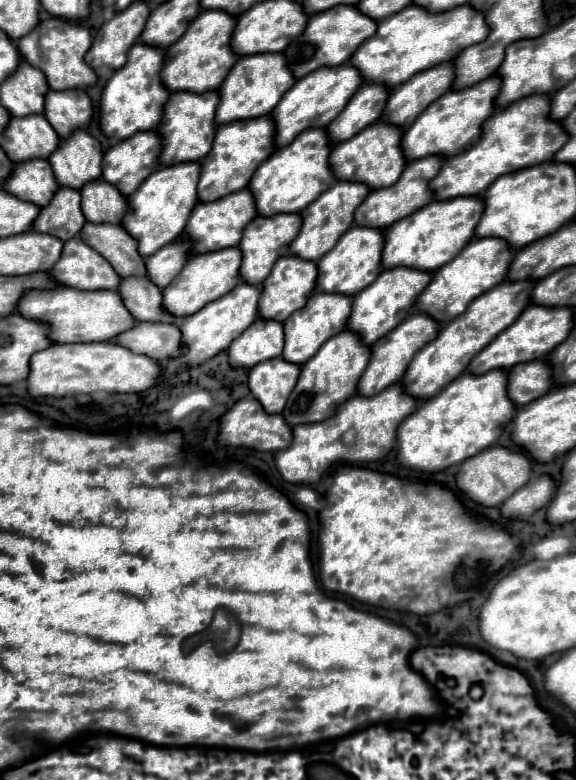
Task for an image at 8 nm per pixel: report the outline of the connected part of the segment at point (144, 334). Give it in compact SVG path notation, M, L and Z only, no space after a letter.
M136 322L136 328L122 332L112 340L134 354L144 354L156 362L164 362L180 352L180 330L164 322Z

